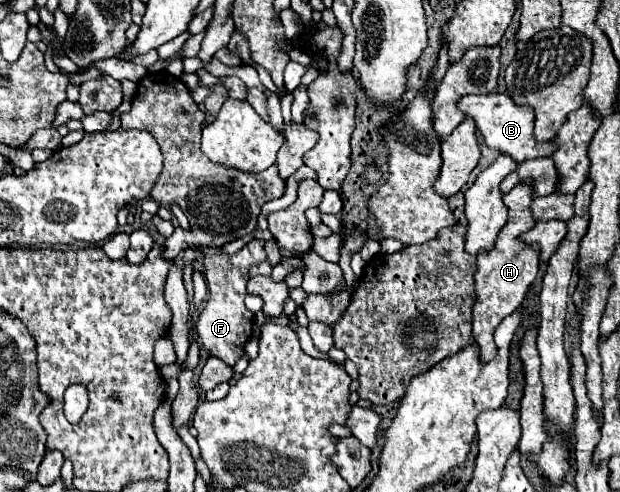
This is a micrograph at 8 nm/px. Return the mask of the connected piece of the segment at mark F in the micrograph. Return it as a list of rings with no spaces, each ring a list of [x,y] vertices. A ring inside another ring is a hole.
[[[252,239],[248,245],[244,245],[236,255],[208,255],[204,257],[204,279],[208,285],[208,299],[202,307],[202,313],[196,321],[196,331],[200,337],[202,347],[210,353],[220,357],[230,367],[236,365],[236,361],[244,355],[244,345],[252,337],[252,311],[246,309],[244,297],[246,297],[246,283],[248,283],[248,269],[254,263],[260,263],[266,259],[264,241]]]

